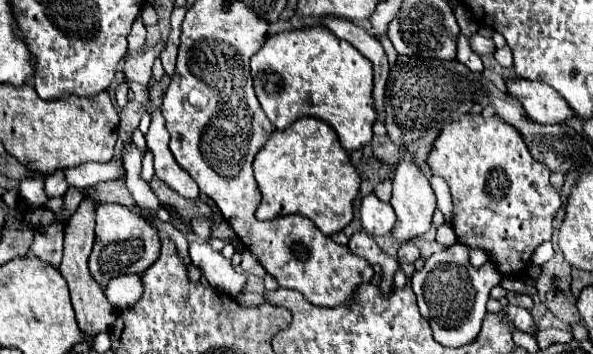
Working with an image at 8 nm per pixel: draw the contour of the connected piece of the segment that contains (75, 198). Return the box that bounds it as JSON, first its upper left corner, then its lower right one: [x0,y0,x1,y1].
[57,186,82,221]

